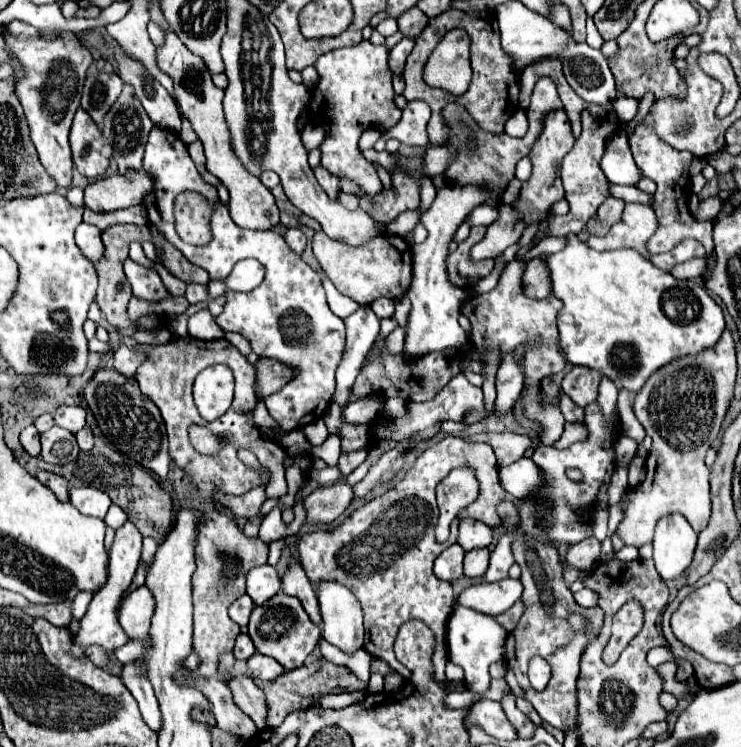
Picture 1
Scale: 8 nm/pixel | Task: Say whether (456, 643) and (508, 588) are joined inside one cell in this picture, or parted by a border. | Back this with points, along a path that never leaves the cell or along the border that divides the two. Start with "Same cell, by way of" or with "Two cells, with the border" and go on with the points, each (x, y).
Two cells, with the border (456, 604), (462, 605), (463, 607), (468, 607), (469, 609), (475, 611), (479, 611), (479, 613), (485, 613), (485, 615), (492, 615), (495, 618)

